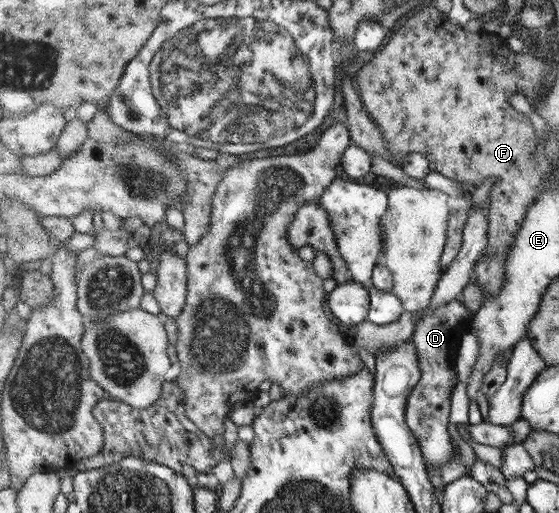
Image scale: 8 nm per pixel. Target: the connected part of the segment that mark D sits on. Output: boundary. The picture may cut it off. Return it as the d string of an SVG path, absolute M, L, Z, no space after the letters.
M460 299L453 300L440 308L427 310L416 324L412 340L415 342L417 361L420 365L421 377L411 390L405 408L405 421L414 433L426 468L444 466L453 459L456 452L454 440L448 433L448 417L451 410L451 392L457 383L455 359L459 337L466 332L472 323L467 308Z

